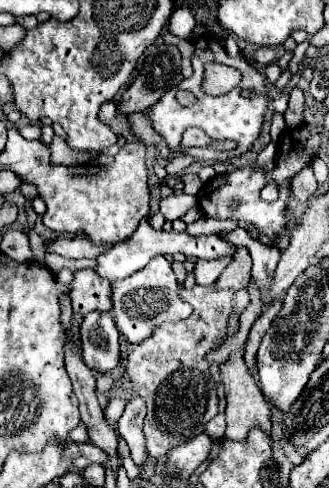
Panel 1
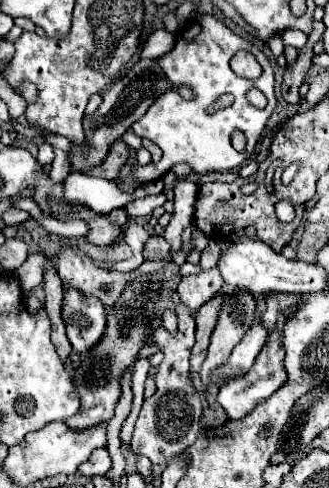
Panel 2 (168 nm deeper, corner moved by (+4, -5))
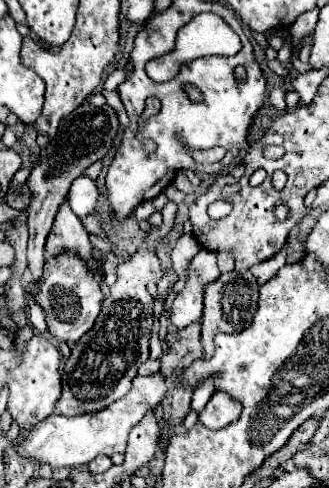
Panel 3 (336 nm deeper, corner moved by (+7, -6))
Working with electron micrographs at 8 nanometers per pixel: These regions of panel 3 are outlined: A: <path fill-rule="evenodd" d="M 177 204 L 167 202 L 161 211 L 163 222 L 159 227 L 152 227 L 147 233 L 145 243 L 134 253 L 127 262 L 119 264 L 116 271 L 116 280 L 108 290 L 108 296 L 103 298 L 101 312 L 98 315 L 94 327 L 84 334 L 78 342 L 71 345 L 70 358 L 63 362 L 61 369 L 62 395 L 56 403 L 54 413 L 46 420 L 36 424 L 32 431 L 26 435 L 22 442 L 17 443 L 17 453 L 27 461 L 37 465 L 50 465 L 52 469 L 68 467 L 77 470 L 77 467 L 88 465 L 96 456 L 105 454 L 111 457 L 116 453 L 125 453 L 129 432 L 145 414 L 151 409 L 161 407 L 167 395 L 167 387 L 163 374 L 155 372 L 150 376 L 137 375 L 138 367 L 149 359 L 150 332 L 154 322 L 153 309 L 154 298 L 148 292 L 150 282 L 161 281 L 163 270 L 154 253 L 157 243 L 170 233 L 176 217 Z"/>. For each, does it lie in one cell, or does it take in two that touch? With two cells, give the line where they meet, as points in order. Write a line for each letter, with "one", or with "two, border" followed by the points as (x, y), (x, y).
A: two, border (136, 374), (130, 389), (102, 409), (75, 416), (55, 414)

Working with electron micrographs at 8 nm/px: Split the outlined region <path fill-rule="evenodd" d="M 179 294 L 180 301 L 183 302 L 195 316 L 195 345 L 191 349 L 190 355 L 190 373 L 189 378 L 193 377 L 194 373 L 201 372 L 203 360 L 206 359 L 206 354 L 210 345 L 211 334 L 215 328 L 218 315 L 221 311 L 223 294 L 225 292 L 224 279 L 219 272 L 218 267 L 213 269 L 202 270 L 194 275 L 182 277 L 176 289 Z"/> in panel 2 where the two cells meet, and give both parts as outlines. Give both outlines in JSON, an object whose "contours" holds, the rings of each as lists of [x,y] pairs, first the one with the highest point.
{"contours":[[[[213,267],[213,269],[182,277],[176,292],[183,305],[194,314],[204,303],[217,296],[222,289],[225,289],[223,276],[218,267]]],[[[225,289],[207,303],[204,303],[200,309],[194,313],[195,316],[195,345],[191,349],[190,355],[190,373],[189,378],[193,377],[194,373],[201,372],[203,360],[206,359],[206,354],[210,345],[211,334],[215,328],[218,315],[221,311],[223,294]]]]}

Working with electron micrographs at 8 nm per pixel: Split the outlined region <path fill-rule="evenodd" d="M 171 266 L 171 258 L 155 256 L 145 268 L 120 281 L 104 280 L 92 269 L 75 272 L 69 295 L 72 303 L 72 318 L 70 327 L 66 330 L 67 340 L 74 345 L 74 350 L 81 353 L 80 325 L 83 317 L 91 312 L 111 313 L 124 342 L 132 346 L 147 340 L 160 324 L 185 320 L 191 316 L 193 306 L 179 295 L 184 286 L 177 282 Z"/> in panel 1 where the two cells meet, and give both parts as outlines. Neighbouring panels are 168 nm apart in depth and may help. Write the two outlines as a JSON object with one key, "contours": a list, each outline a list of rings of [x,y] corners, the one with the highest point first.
{"contours":[[[[155,256],[145,268],[132,276],[111,283],[111,303],[114,324],[119,329],[124,342],[134,346],[148,339],[160,324],[167,321],[185,320],[193,313],[193,306],[179,295],[184,288],[177,282],[171,258]]],[[[82,269],[74,273],[69,295],[72,318],[66,335],[77,353],[81,353],[80,325],[83,317],[91,312],[110,313],[112,310],[111,283],[112,281],[97,276],[92,269]]]]}

